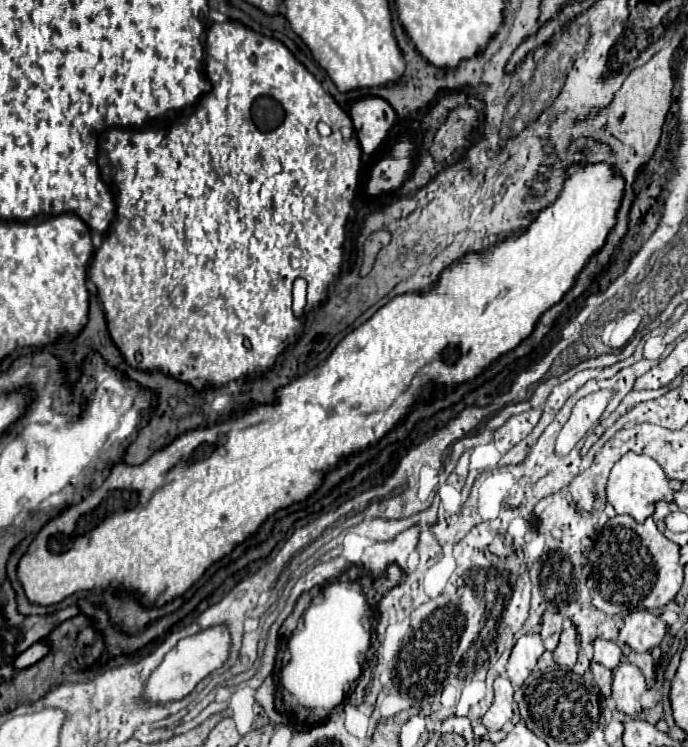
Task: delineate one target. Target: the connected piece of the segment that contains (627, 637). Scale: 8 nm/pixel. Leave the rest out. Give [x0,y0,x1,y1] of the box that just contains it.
[618,610,666,652]

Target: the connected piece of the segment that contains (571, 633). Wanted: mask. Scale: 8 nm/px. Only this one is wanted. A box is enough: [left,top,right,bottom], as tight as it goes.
[552,618,578,668]

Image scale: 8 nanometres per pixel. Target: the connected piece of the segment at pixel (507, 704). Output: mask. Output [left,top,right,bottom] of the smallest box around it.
[482,676,512,730]

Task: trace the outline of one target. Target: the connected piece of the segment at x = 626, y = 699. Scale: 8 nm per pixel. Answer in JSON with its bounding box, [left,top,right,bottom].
[612,662,646,716]

